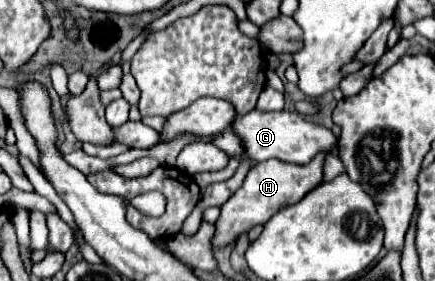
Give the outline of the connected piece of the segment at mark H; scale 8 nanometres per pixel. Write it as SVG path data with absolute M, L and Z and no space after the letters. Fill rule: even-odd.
M315 156L315 160L311 160L307 166L287 164L281 160L257 162L245 176L241 188L221 206L221 214L215 222L215 234L211 238L211 248L219 250L237 242L237 238L249 232L249 228L265 224L277 212L277 208L301 200L321 180L323 180L323 156Z

